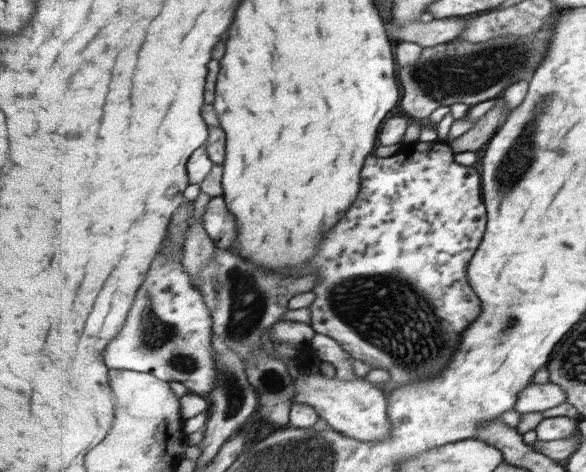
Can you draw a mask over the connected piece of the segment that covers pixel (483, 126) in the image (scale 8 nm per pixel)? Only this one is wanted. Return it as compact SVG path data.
M503 96L491 108L491 111L480 118L473 126L473 129L467 131L458 137L455 141L449 142L449 145L456 153L465 153L465 151L473 151L478 153L479 149L483 149L492 140L496 131L507 121L510 114L508 103Z

